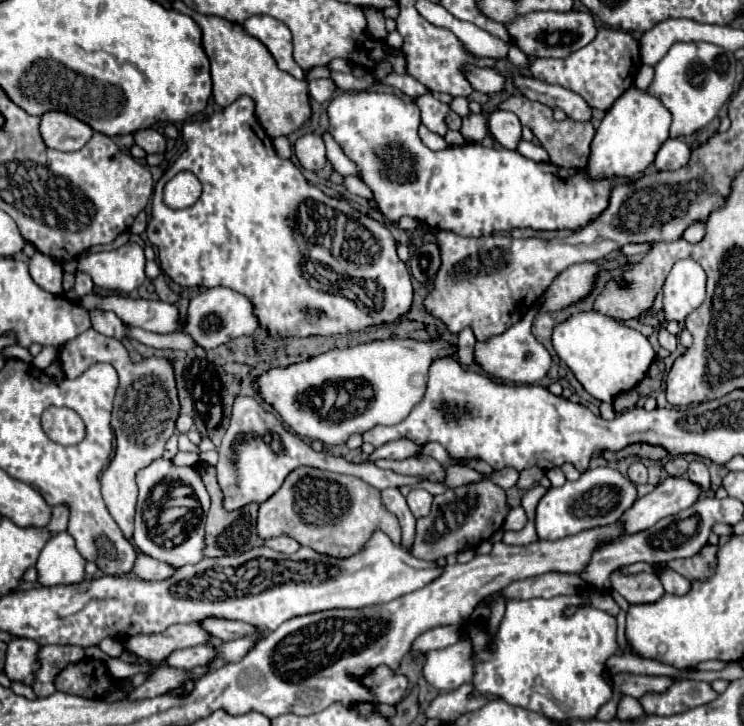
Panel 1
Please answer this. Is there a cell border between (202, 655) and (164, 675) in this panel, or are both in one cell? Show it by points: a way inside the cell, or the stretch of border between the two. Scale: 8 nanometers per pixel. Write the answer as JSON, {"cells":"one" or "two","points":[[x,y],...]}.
{"cells":"two","points":[[165,664],[183,670],[190,670],[192,669],[192,667],[210,665],[210,663],[215,663]]}

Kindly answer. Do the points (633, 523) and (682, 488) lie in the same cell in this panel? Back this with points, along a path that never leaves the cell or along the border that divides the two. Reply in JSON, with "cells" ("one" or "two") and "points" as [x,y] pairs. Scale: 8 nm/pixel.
{"cells":"one","points":[[635,522]]}

